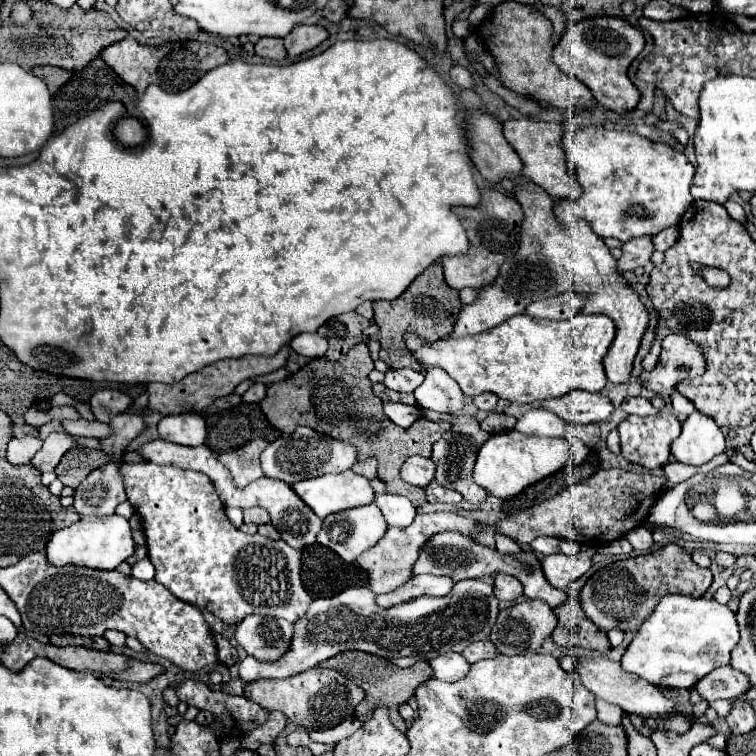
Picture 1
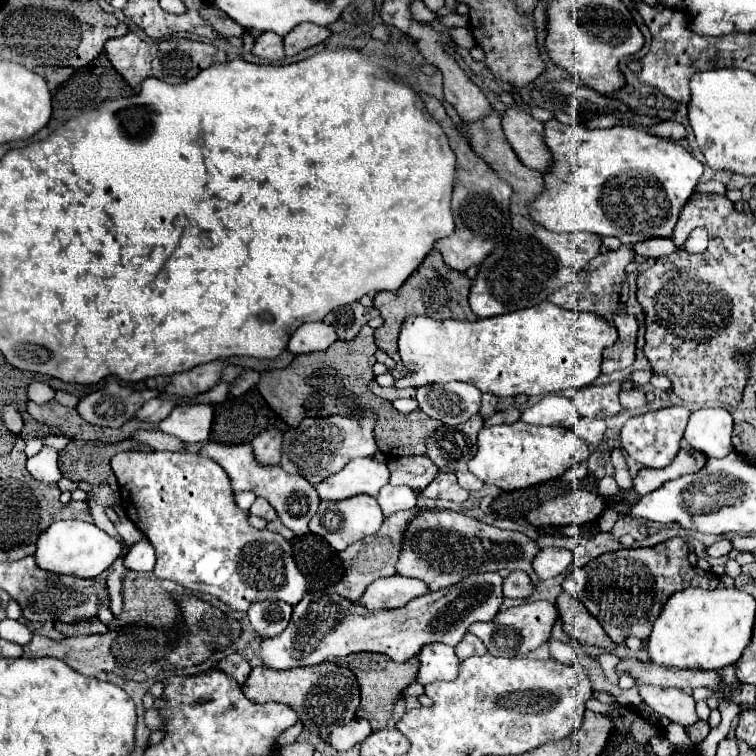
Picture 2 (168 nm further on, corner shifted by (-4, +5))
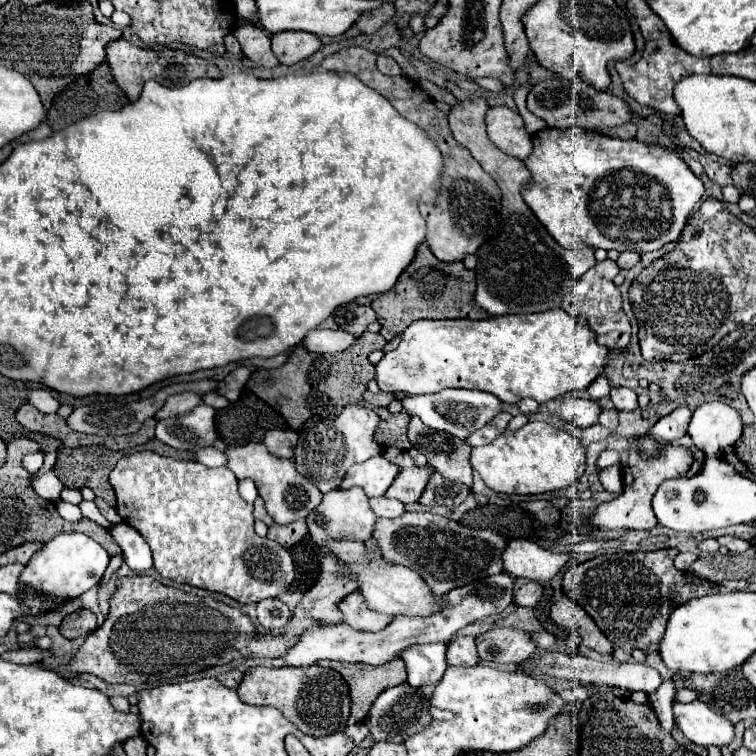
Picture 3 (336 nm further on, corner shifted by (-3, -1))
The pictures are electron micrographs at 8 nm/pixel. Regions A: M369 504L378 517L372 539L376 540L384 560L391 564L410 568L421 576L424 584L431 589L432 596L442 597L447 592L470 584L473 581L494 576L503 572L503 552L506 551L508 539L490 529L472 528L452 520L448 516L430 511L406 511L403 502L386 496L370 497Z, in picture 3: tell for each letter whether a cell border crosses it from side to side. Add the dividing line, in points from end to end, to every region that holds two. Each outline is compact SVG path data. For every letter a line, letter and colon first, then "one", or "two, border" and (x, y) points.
A: two, border (406, 511), (397, 517), (378, 517)

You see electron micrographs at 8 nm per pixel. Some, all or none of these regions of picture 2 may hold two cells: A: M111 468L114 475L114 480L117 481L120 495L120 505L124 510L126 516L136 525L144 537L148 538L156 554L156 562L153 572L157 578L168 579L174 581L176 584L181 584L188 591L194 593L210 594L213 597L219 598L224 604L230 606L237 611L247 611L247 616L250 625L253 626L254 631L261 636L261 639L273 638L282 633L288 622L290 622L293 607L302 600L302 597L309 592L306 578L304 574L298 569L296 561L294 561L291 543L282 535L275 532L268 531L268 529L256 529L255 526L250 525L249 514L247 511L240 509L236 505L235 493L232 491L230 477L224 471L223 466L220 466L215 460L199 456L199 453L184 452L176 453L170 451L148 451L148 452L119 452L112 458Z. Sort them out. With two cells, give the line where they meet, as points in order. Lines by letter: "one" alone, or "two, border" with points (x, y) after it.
A: two, border (293, 606), (279, 599), (266, 598), (254, 601), (247, 608), (247, 611)

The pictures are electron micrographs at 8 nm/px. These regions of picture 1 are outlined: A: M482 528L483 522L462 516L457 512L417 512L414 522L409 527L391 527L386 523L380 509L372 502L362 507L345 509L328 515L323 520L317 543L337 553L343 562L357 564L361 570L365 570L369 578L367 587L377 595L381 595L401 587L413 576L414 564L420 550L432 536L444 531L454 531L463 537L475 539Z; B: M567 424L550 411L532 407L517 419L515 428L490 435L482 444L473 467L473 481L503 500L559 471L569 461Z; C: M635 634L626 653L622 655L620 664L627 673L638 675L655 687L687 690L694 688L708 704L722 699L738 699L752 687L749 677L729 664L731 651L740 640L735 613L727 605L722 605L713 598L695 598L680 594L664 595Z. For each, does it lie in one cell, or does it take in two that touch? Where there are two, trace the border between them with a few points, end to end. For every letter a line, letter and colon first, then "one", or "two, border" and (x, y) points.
A: two, border (389, 526), (383, 535), (355, 563)
B: two, border (515, 427), (519, 432), (525, 434), (567, 437)
C: two, border (728, 664), (723, 664), (708, 672), (694, 688)

